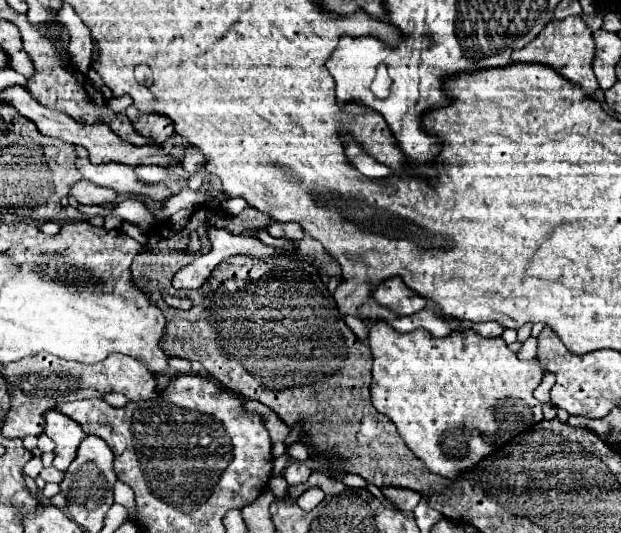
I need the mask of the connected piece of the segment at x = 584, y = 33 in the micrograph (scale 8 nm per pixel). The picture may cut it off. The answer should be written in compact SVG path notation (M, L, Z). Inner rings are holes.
M565 17L561 21L549 21L541 33L525 45L521 51L513 51L511 61L523 61L523 63L545 63L551 65L557 73L567 77L569 81L581 85L587 95L591 95L599 85L593 73L593 53L595 53L595 43L593 43L593 31L581 21L581 17Z

